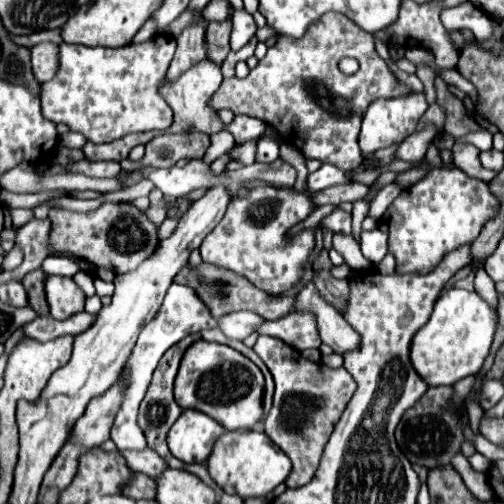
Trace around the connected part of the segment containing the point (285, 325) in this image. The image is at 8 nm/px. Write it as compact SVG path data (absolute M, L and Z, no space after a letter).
M290 313L276 321L264 321L258 327L258 333L278 337L298 351L318 349L322 343L316 321L312 321L312 313Z

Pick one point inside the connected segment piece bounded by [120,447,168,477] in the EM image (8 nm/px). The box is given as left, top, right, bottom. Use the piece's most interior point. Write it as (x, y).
(146, 461)

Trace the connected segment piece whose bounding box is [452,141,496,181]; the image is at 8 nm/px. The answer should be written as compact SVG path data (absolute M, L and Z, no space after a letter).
M457 141L452 153L454 153L456 167L460 167L466 175L470 175L474 179L480 179L480 181L492 181L496 177L496 171L484 169L480 165L480 151L473 145Z

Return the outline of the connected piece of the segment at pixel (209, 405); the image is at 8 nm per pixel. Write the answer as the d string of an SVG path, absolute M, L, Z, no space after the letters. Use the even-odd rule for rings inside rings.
M202 339L196 341L192 347L188 347L174 381L174 397L182 409L198 409L210 415L212 419L220 421L220 425L224 425L228 431L252 429L254 423L262 419L262 393L264 393L264 375L248 357L234 351L232 347L220 343L206 343Z

